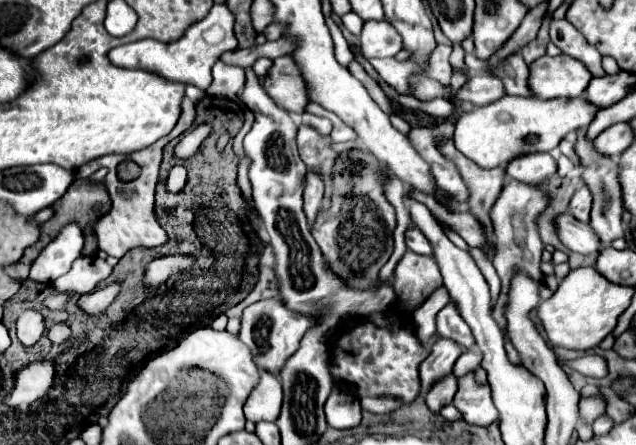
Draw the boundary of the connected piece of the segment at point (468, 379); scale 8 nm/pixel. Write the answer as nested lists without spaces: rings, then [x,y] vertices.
[[[469,372],[459,378],[459,390],[453,398],[453,406],[461,412],[461,418],[469,424],[489,426],[497,420],[499,412],[491,400],[489,384],[479,384],[475,372]]]

